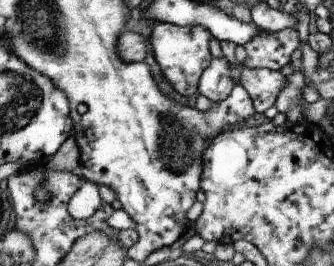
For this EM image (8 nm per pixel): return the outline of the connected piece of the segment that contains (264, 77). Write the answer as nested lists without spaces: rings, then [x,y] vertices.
[[[242,65],[242,76],[238,83],[251,96],[255,112],[265,112],[276,104],[278,94],[286,86],[286,76],[280,71],[259,68],[252,70]]]

